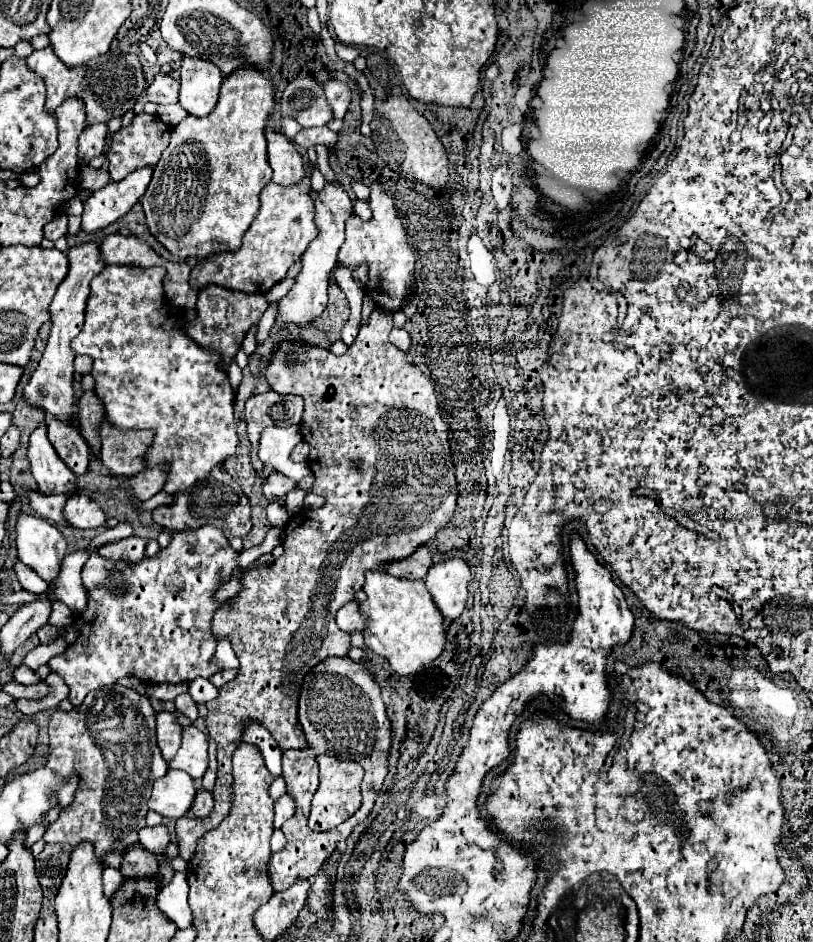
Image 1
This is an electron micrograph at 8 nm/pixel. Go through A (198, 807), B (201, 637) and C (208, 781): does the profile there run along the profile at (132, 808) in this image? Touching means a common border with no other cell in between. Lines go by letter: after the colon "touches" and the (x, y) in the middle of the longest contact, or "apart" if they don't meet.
A: apart
B: touches (94, 689)
C: apart

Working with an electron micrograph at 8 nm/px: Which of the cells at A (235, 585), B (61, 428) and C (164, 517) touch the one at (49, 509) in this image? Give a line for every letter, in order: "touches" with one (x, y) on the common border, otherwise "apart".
A: apart
B: apart
C: apart

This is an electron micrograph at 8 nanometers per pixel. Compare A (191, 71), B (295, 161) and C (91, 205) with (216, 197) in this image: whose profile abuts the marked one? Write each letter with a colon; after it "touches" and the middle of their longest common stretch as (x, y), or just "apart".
A: touches (213, 108)
B: touches (266, 152)
C: touches (147, 184)

